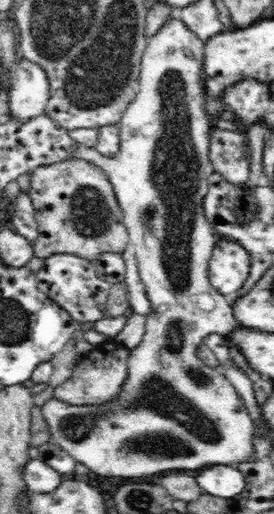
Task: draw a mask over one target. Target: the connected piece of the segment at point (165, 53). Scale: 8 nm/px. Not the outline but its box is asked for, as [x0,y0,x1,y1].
[41,16,256,477]

